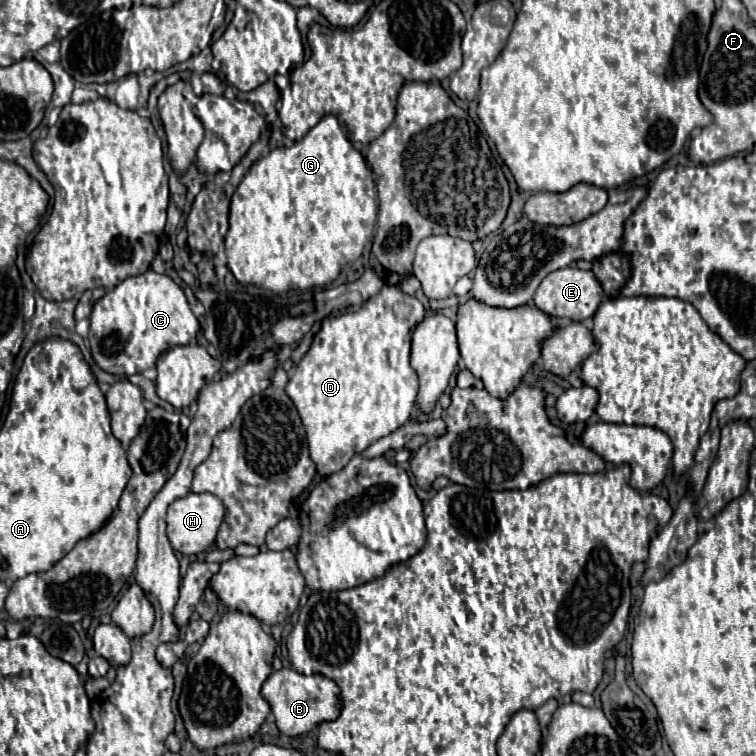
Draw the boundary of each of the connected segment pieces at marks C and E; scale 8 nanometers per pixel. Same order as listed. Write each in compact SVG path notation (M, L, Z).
M148 269L142 275L126 277L122 283L110 289L104 297L100 297L98 303L94 303L94 309L90 314L88 341L90 341L92 357L100 369L118 377L130 377L134 373L142 373L144 369L154 367L162 351L178 345L188 345L196 337L198 329L200 329L198 319L190 311L190 305L180 285L176 285L168 275L160 275Z
M564 267L558 271L552 271L550 275L544 277L544 281L540 283L540 287L536 289L534 295L534 303L538 309L542 309L544 313L556 317L556 319L574 319L574 321L582 321L586 317L592 317L598 309L598 305L604 299L604 291L602 285L598 283L598 279L594 277L592 271L584 271L578 267Z

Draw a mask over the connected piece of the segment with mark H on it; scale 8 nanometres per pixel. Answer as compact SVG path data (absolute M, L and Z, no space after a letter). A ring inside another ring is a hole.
M188 493L182 499L176 499L168 505L166 523L168 523L168 539L172 547L184 555L196 555L206 551L218 533L218 527L224 519L224 505L212 493Z

